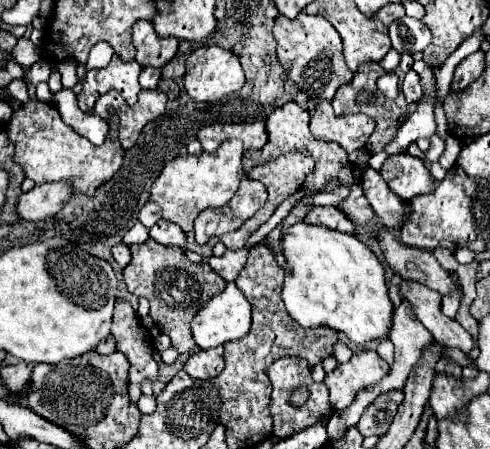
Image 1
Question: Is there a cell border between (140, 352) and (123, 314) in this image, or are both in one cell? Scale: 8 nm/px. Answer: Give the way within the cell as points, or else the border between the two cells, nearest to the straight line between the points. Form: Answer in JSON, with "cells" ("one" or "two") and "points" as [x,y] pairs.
{"cells":"one","points":[[125,333]]}

